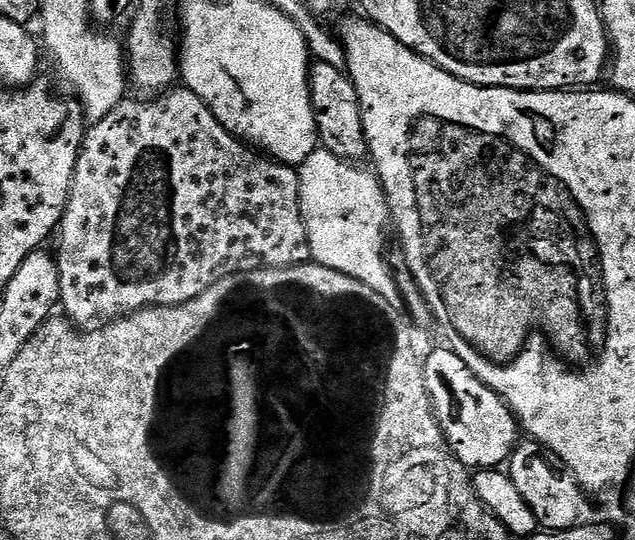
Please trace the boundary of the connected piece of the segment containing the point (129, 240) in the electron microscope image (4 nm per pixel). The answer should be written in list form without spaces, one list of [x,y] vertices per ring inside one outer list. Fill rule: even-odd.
[[[175,86],[156,96],[159,96],[156,100],[131,100],[132,98],[125,98],[112,112],[105,114],[105,118],[94,121],[94,123],[86,129],[83,137],[83,151],[80,152],[77,158],[77,166],[75,167],[73,178],[71,179],[71,197],[67,203],[66,210],[63,211],[63,220],[57,229],[57,240],[59,236],[59,252],[57,251],[57,259],[59,261],[59,298],[61,301],[61,308],[64,308],[62,311],[66,313],[76,325],[91,326],[96,322],[110,322],[119,319],[121,316],[130,316],[132,312],[138,312],[140,308],[160,308],[161,306],[184,304],[193,298],[197,298],[205,290],[209,290],[213,286],[213,282],[217,282],[223,276],[228,275],[228,273],[235,269],[246,270],[260,266],[283,268],[286,264],[301,264],[311,260],[311,247],[307,241],[305,222],[301,218],[298,171],[290,164],[282,164],[279,160],[271,159],[270,156],[264,154],[262,151],[256,150],[252,145],[240,140],[238,136],[234,136],[228,128],[221,126],[221,122],[213,114],[213,110],[209,108],[201,97],[190,92],[186,86]]]

